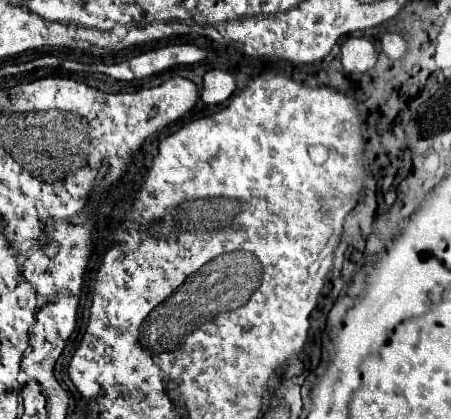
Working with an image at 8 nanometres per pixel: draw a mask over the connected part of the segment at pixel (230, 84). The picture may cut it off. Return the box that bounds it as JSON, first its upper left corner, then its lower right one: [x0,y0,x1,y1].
[202,69,236,105]

